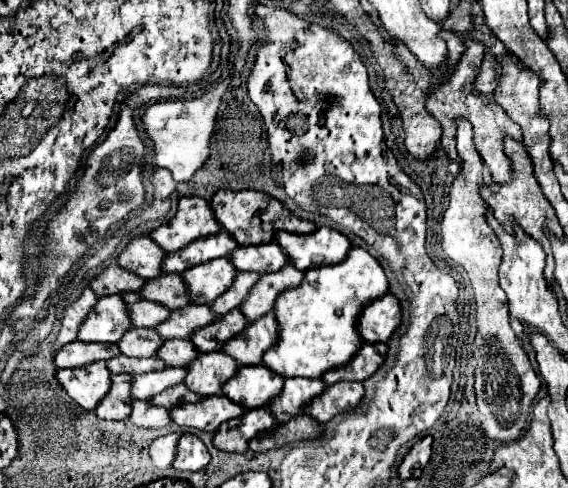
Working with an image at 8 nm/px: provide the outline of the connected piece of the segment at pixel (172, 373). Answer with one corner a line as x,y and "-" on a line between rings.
167,366
165,370
159,370
159,372
139,374
133,378
131,398
149,400
151,396
159,394
161,390
167,390
175,384
181,384
183,378
185,378
185,368
171,368
171,366

